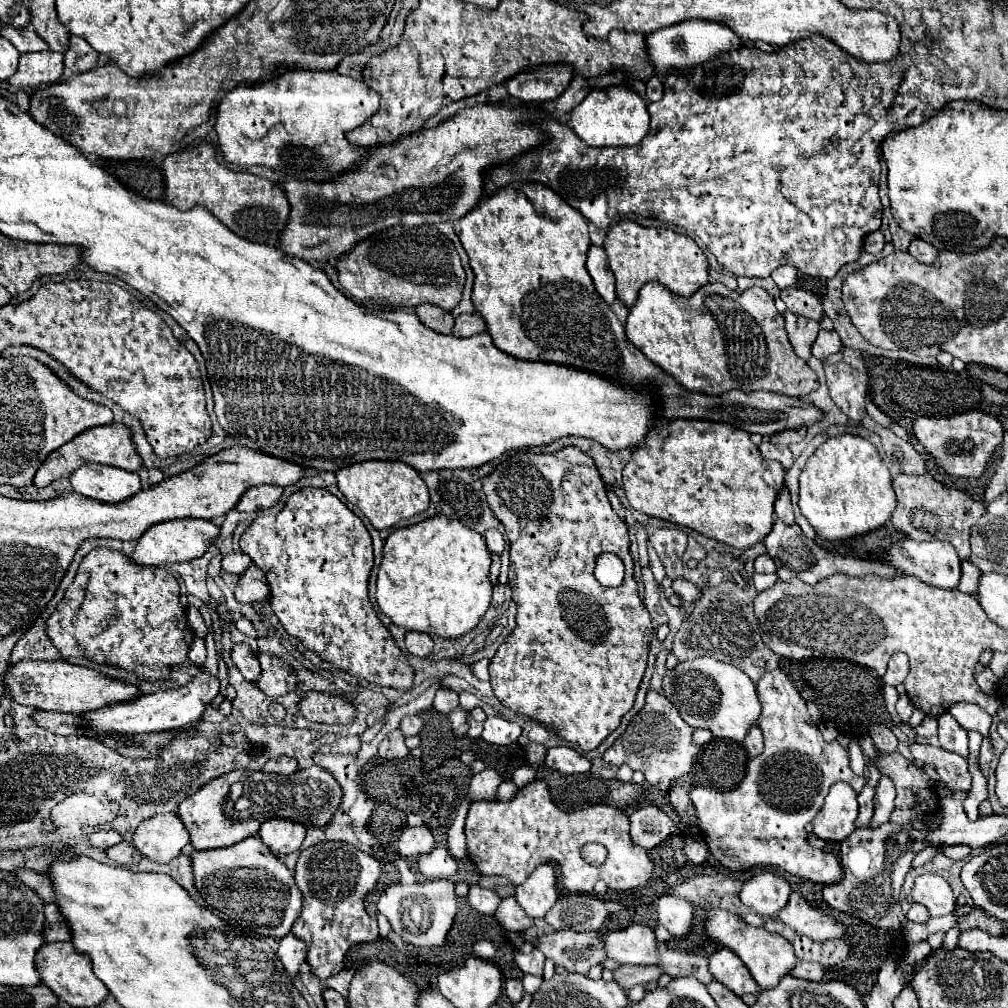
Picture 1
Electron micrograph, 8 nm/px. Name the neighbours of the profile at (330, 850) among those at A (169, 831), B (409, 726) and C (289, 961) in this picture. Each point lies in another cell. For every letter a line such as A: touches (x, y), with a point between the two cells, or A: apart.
A: apart
B: apart
C: touches (303, 941)

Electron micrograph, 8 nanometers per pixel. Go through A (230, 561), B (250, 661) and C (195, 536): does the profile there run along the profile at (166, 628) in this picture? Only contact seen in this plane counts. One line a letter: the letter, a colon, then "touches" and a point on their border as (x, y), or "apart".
A: apart
B: apart
C: touches (144, 564)

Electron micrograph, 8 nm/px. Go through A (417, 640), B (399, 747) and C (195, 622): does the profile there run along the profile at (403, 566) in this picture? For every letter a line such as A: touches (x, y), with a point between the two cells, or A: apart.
A: touches (421, 631)
B: apart
C: apart

